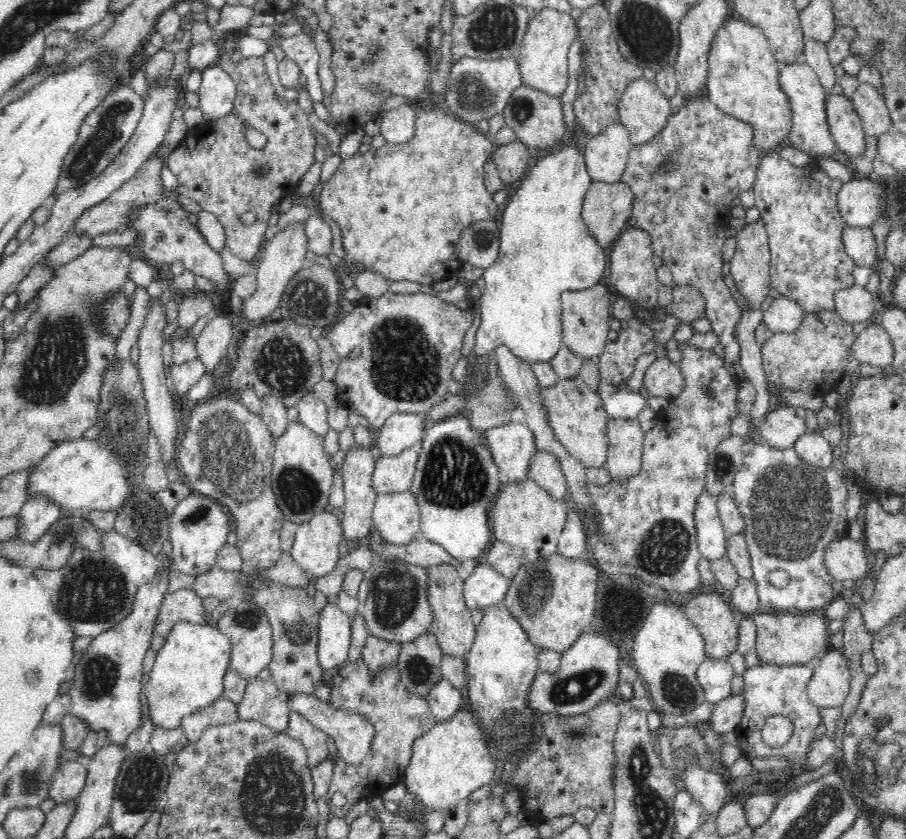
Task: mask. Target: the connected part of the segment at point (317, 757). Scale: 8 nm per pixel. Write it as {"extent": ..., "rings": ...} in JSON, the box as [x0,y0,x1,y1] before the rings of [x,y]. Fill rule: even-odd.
{"extent":[285,711,328,767],"rings":[[[294,711],[289,712],[285,731],[305,746],[309,767],[317,765],[321,760],[328,758],[326,743],[328,735],[316,725],[310,723],[302,714]]]}

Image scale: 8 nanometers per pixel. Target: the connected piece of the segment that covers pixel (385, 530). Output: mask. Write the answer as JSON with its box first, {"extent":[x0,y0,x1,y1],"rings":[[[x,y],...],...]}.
{"extent":[372,490,420,545],"rings":[[[411,490],[377,495],[372,520],[380,536],[392,545],[412,542],[420,535],[418,499]]]}

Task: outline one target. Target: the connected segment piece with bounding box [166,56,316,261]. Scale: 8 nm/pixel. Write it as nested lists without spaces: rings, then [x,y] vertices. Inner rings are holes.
[[[246,56],[238,66],[240,82],[230,74],[236,84],[237,95],[231,114],[222,116],[214,122],[202,123],[188,130],[183,143],[175,148],[166,158],[167,166],[177,177],[177,191],[188,200],[197,202],[202,210],[212,213],[218,218],[225,230],[226,249],[231,250],[239,259],[252,261],[260,248],[260,242],[266,236],[270,226],[272,208],[276,208],[278,200],[296,189],[299,179],[309,170],[315,160],[316,138],[309,116],[298,102],[290,102],[278,98],[276,88],[272,86],[264,65],[263,57]],[[245,124],[261,132],[266,137],[266,146],[256,150],[247,141]],[[254,213],[256,221],[252,225],[243,224],[240,216]]]

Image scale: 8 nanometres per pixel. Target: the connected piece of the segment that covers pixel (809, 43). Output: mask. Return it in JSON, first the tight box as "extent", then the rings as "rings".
{"extent":[802,39,837,91],"rings":[[[805,39],[802,59],[812,67],[822,87],[829,91],[835,86],[837,78],[823,42],[814,39]]]}

